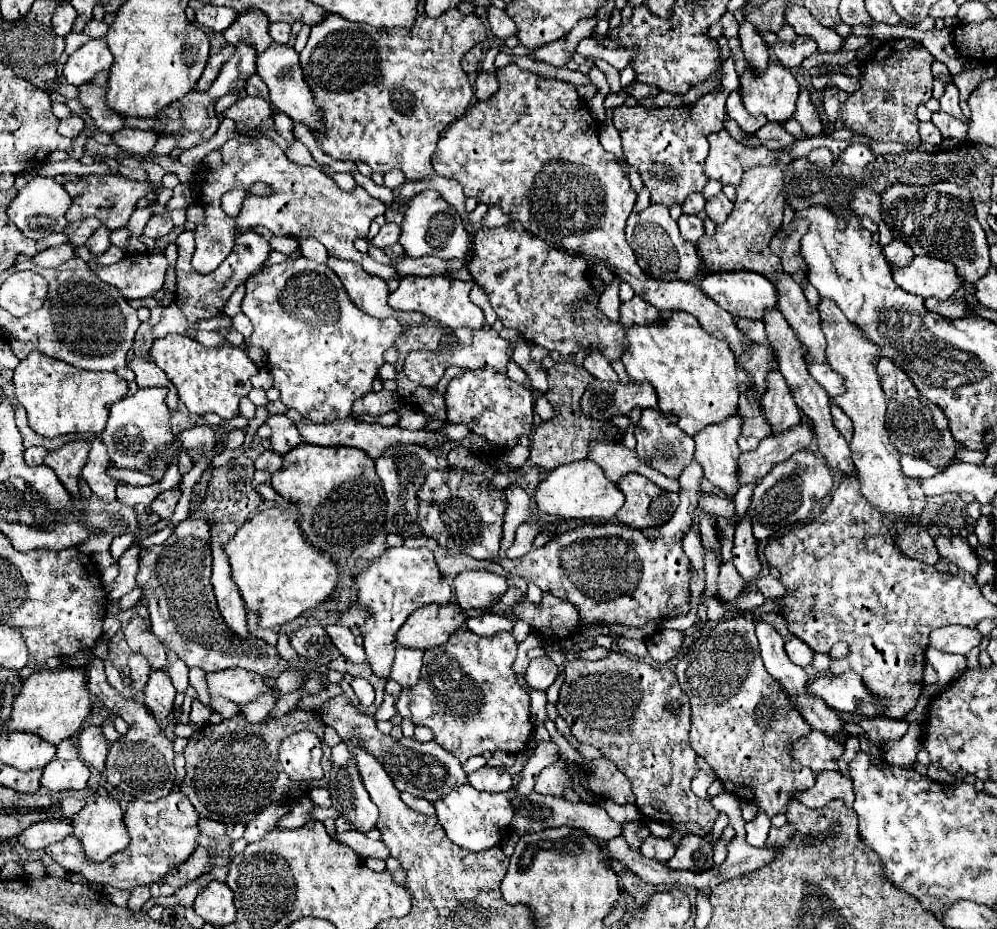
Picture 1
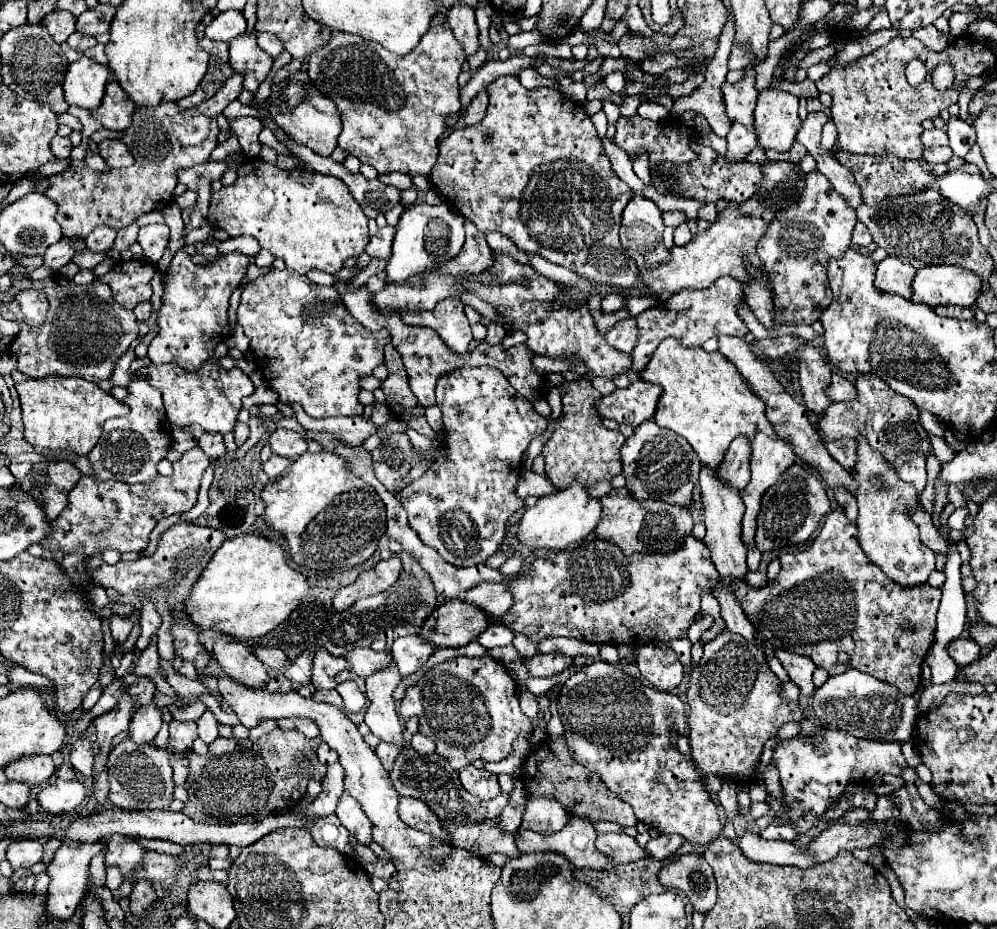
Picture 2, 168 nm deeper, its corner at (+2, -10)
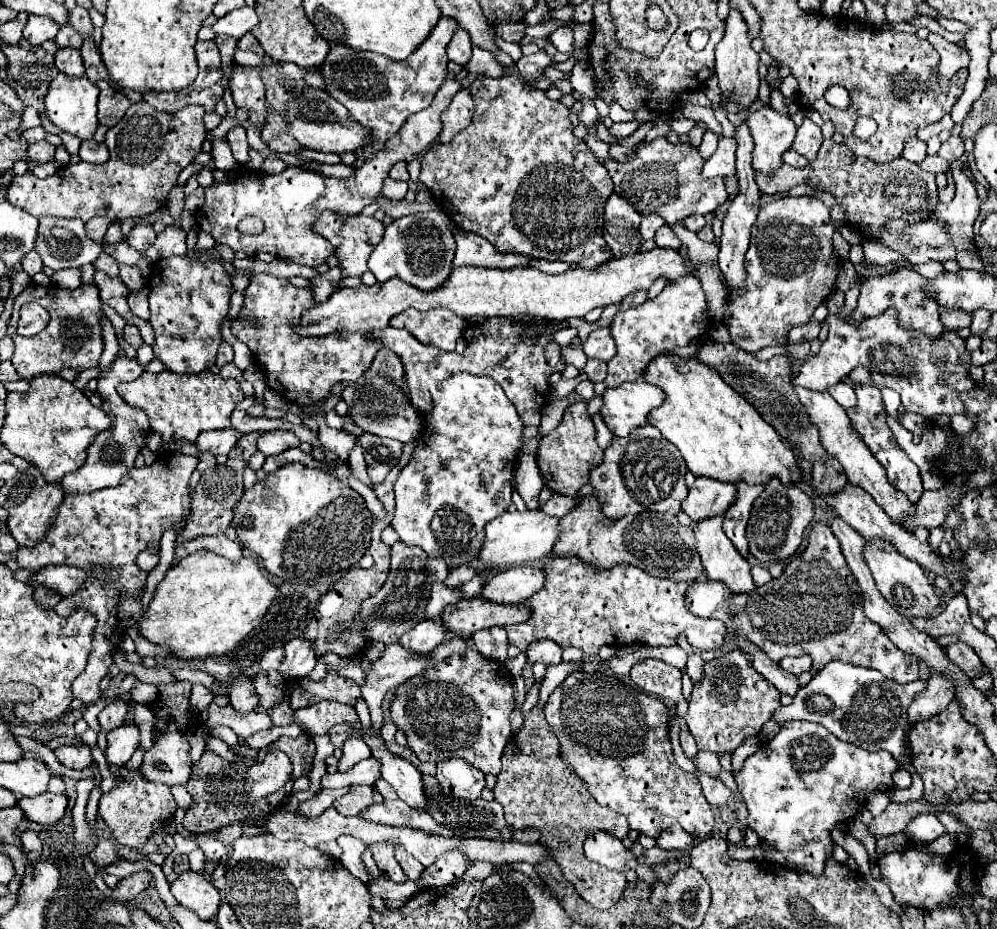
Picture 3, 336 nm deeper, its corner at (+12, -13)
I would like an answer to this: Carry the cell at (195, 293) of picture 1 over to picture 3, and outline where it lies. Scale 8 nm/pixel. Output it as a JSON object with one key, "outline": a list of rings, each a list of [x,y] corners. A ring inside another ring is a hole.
{"outline":[[[171,256],[151,264],[149,272],[149,308],[151,308],[151,326],[155,330],[153,352],[171,372],[177,374],[199,374],[209,370],[215,364],[217,348],[221,344],[221,322],[229,312],[231,294],[235,292],[231,286],[231,276],[223,268],[219,260],[197,262],[189,256]]]}

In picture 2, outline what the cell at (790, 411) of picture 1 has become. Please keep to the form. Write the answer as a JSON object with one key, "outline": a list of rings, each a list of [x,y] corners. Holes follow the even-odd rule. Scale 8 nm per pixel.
{"outline":[[[759,433],[753,439],[753,453],[751,453],[751,481],[747,483],[747,487],[741,491],[741,499],[745,503],[745,515],[743,515],[743,543],[747,547],[747,567],[749,571],[757,571],[759,569],[759,561],[761,561],[761,553],[753,543],[755,537],[755,517],[759,513],[761,507],[761,495],[779,479],[779,475],[795,463],[795,453],[789,441],[783,441],[779,437],[767,437],[765,433]]]}

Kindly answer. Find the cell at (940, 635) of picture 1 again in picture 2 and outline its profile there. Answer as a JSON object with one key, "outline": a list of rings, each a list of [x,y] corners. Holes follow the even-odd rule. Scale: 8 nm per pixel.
{"outline":[[[959,637],[959,639],[951,641],[949,647],[947,647],[947,651],[949,651],[951,659],[959,667],[965,667],[965,665],[969,665],[969,663],[973,663],[973,661],[977,661],[981,657],[979,655],[981,647],[971,637]]]}

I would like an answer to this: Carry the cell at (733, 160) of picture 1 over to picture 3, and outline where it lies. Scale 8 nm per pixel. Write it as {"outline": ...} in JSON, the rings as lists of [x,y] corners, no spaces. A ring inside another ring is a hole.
{"outline":[[[655,138],[651,142],[639,142],[637,150],[625,162],[615,158],[599,160],[613,180],[613,190],[625,198],[641,216],[659,214],[667,226],[681,222],[691,214],[709,214],[727,200],[727,190],[723,178],[705,180],[701,168],[705,160],[699,156],[697,148],[689,144],[671,144],[667,138]]]}

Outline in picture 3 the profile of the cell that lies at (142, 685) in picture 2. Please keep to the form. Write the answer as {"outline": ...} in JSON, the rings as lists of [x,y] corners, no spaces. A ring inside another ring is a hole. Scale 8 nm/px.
{"outline":[[[121,698],[113,700],[111,704],[107,704],[107,706],[101,710],[101,714],[99,714],[99,724],[101,724],[101,728],[103,728],[105,732],[109,732],[109,730],[115,730],[115,728],[123,726],[123,724],[125,724],[125,714],[127,714],[127,710],[129,710],[129,706],[127,706],[127,702],[121,700]]]}

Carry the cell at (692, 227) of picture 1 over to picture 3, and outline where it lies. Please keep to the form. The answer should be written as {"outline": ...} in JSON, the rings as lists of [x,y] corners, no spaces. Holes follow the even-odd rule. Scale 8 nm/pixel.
{"outline":[[[661,226],[655,232],[655,244],[659,248],[673,248],[673,250],[679,250],[681,248],[681,240],[675,236],[673,228],[669,228],[669,226]]]}

